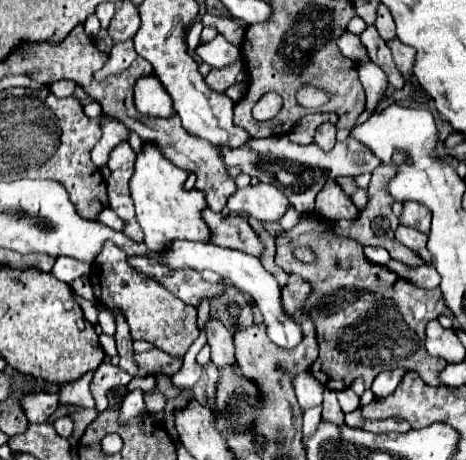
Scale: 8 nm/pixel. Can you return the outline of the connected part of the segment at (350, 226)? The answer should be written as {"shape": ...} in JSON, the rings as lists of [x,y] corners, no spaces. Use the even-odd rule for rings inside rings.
{"shape":[[[379,165],[373,171],[371,183],[369,183],[369,205],[367,209],[359,211],[359,217],[355,221],[333,221],[331,225],[335,227],[337,235],[343,237],[351,237],[355,241],[359,241],[361,245],[377,245],[377,247],[385,247],[391,255],[391,259],[405,263],[409,267],[419,267],[423,265],[423,259],[419,259],[419,255],[415,255],[413,251],[409,251],[409,247],[403,247],[399,241],[395,241],[395,227],[397,227],[397,217],[391,211],[391,205],[395,203],[395,199],[391,199],[391,195],[387,195],[387,179],[391,179],[391,175],[395,175],[395,171],[391,171],[391,167],[383,167]]]}

